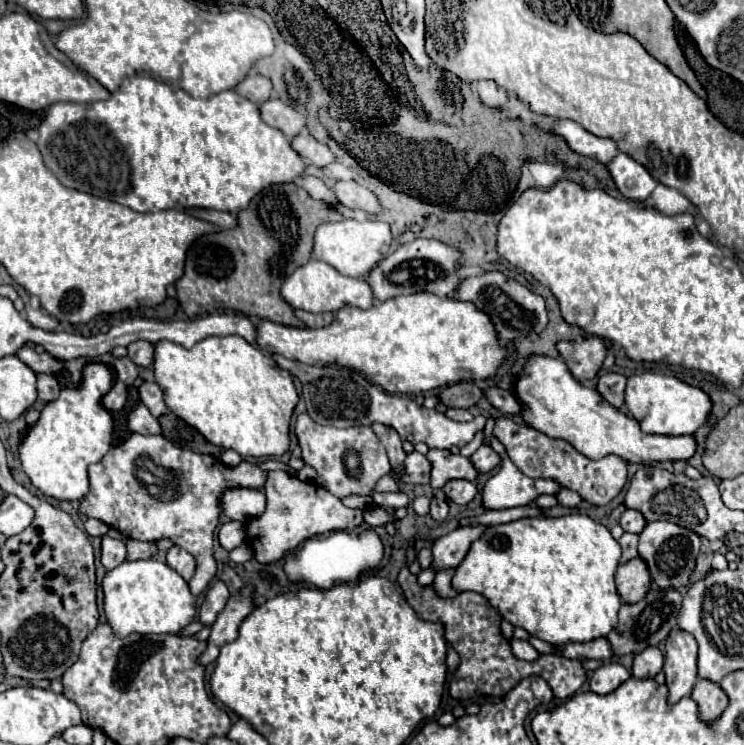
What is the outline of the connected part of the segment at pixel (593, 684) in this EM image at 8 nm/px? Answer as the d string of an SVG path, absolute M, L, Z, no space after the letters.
M608 661L604 667L594 671L594 675L590 679L590 689L594 693L606 695L606 693L612 693L618 685L622 685L628 679L630 679L630 673L620 663Z

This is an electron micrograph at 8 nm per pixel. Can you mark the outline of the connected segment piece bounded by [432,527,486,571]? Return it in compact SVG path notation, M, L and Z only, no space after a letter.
M458 527L452 533L440 537L432 545L432 567L434 571L454 569L460 565L464 555L468 553L468 547L474 539L478 539L484 533L486 527Z

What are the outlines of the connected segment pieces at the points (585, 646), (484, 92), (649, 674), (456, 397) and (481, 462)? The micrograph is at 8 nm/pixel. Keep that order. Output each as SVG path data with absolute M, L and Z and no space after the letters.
M604 637L588 641L588 643L566 643L566 645L556 645L554 647L558 655L568 657L568 659L602 659L608 661L612 657L610 643L606 643Z
M478 81L476 91L478 91L482 103L486 103L488 107L502 107L508 99L506 91L502 91L494 81Z
M648 647L646 651L642 651L640 655L634 657L634 665L632 665L632 675L636 679L654 679L658 671L662 671L662 663L664 657L660 653L658 647Z
M460 381L460 383L448 385L446 389L442 389L438 397L446 407L468 409L478 403L478 399L482 397L482 391L472 381Z
M482 445L472 457L470 457L472 465L478 469L478 473L488 473L492 471L498 463L500 463L500 457L496 455L496 451L490 447L490 445Z

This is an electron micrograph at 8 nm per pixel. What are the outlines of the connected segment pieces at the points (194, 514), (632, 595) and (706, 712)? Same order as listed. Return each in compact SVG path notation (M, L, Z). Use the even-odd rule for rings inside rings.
M130 435L118 447L112 447L98 463L88 467L90 493L80 503L80 513L94 517L120 531L124 537L138 541L158 541L170 539L174 545L186 549L196 559L196 573L188 581L192 595L200 595L210 579L216 575L218 567L214 558L214 529L220 515L220 495L224 487L250 487L258 489L266 481L266 473L258 465L242 461L238 467L224 467L216 463L210 455L194 453L176 443L170 443L162 435Z
M640 557L618 567L616 573L616 589L624 603L638 603L650 589L650 573L646 571L646 563Z
M700 679L690 695L698 705L698 717L700 721L714 723L720 719L724 709L728 707L728 697L720 689L718 683L710 683L708 679Z

